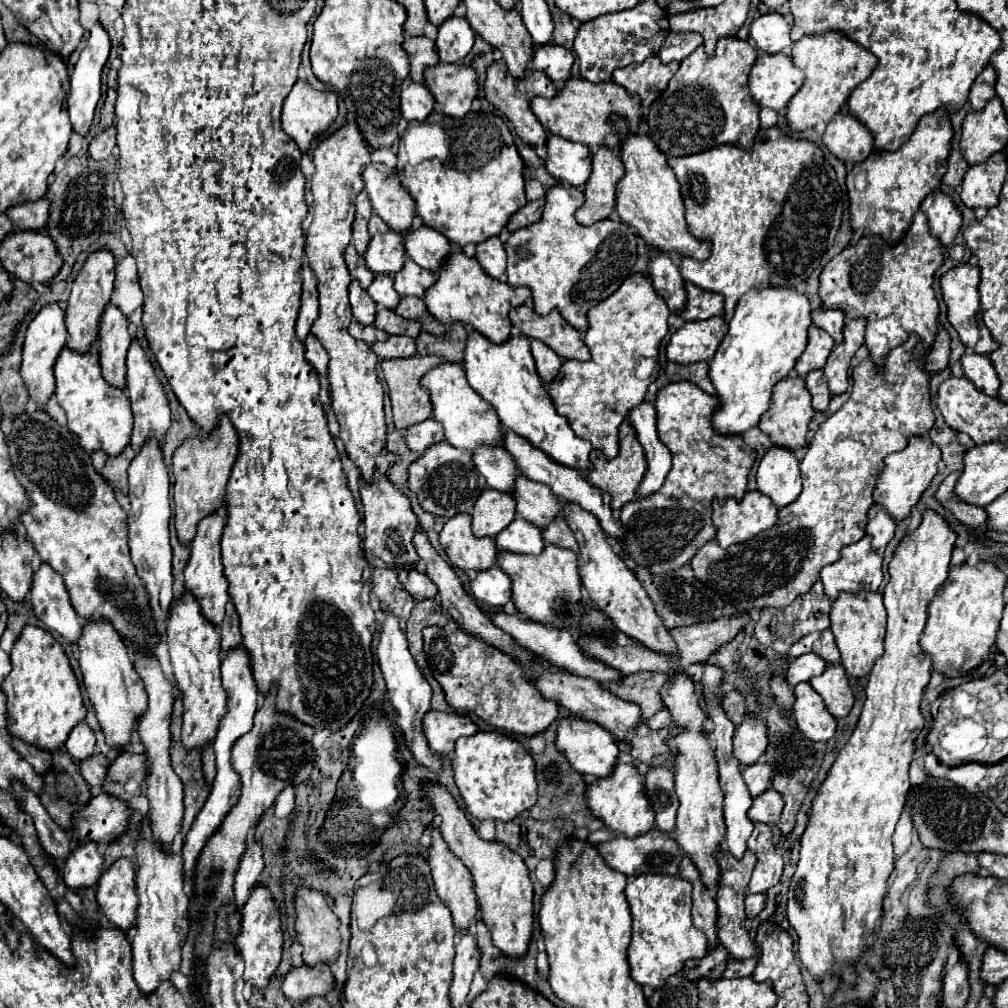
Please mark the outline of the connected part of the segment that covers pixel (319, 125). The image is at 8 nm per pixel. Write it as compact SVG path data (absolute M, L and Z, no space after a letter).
M296 81L290 95L284 101L282 109L282 131L300 147L302 153L308 153L312 141L316 141L336 119L338 115L338 101L336 93L322 93L312 89L306 81Z

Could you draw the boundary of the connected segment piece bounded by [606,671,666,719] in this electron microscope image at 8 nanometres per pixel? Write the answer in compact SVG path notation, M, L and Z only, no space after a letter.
M638 671L626 675L618 683L608 683L606 687L612 693L616 693L616 697L620 697L622 701L636 703L642 709L642 719L648 719L664 707L660 699L660 687L664 685L664 681L666 681L664 673Z

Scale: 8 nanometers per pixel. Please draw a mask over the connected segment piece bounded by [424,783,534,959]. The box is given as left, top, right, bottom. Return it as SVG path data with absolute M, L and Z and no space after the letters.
M424 783L426 795L434 803L434 813L442 817L442 837L448 843L450 851L468 867L472 873L474 893L478 901L478 909L482 921L492 933L494 945L508 957L524 957L528 951L528 943L532 939L532 923L534 923L534 889L530 881L528 867L522 857L510 851L504 843L484 841L468 823L464 811L458 807L454 797L442 787Z

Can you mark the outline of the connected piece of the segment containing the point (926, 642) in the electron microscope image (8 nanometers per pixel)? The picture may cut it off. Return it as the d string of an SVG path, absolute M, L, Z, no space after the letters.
M980 561L976 567L968 567L966 563L950 567L948 579L940 585L928 605L928 623L920 639L920 645L930 653L936 671L942 671L948 677L958 677L988 659L1004 611L1004 587L1006 575L994 563Z

